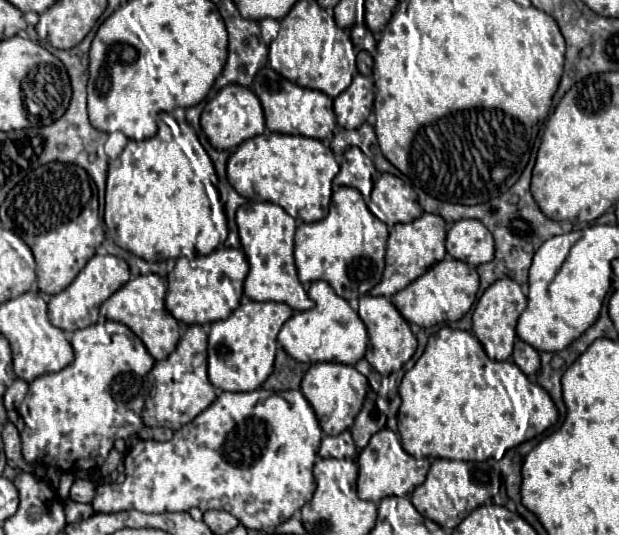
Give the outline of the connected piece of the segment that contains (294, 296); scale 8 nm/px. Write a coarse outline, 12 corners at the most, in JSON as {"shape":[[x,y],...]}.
{"shape":[[272,202],[236,212],[244,294],[310,310],[294,266],[296,220]]}

